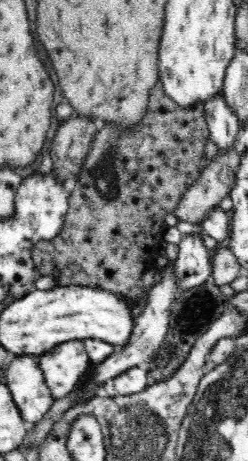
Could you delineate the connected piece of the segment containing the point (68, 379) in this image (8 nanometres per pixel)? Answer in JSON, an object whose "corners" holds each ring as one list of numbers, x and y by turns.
{"corners":[[82,340,64,342,40,355,39,368,53,399,62,399,83,383,94,363,88,357]]}

